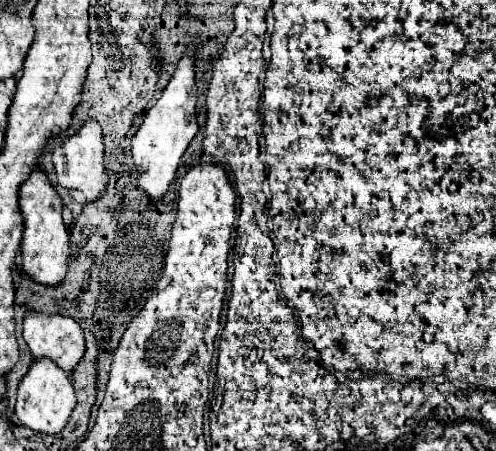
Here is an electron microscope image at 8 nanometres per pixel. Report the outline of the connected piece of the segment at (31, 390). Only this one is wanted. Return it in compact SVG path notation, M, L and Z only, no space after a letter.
M48 357L34 359L28 373L22 377L18 385L18 401L16 401L18 421L40 433L60 433L68 423L74 405L76 397L70 375L64 369L60 369L56 363L52 363L52 359Z

